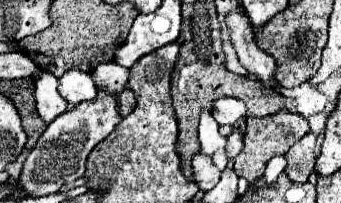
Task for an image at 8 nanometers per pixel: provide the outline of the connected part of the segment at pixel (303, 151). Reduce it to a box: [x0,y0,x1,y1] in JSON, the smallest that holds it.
[285,133,317,183]

